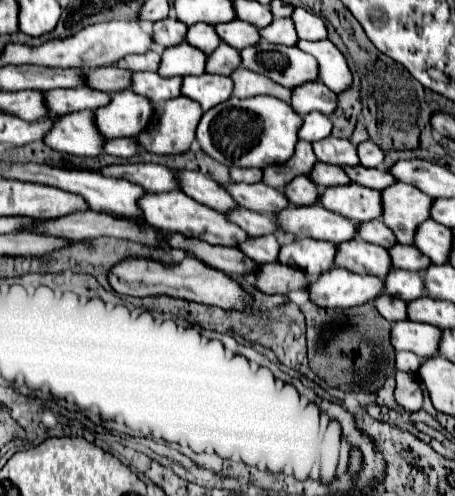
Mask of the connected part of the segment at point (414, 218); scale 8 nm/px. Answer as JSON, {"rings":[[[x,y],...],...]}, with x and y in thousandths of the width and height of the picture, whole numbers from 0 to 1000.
{"rings":[[[866,367],[840,383],[840,444],[866,464],[879,492],[905,492],[910,464],[945,435],[949,399],[923,387],[914,375]]]}

